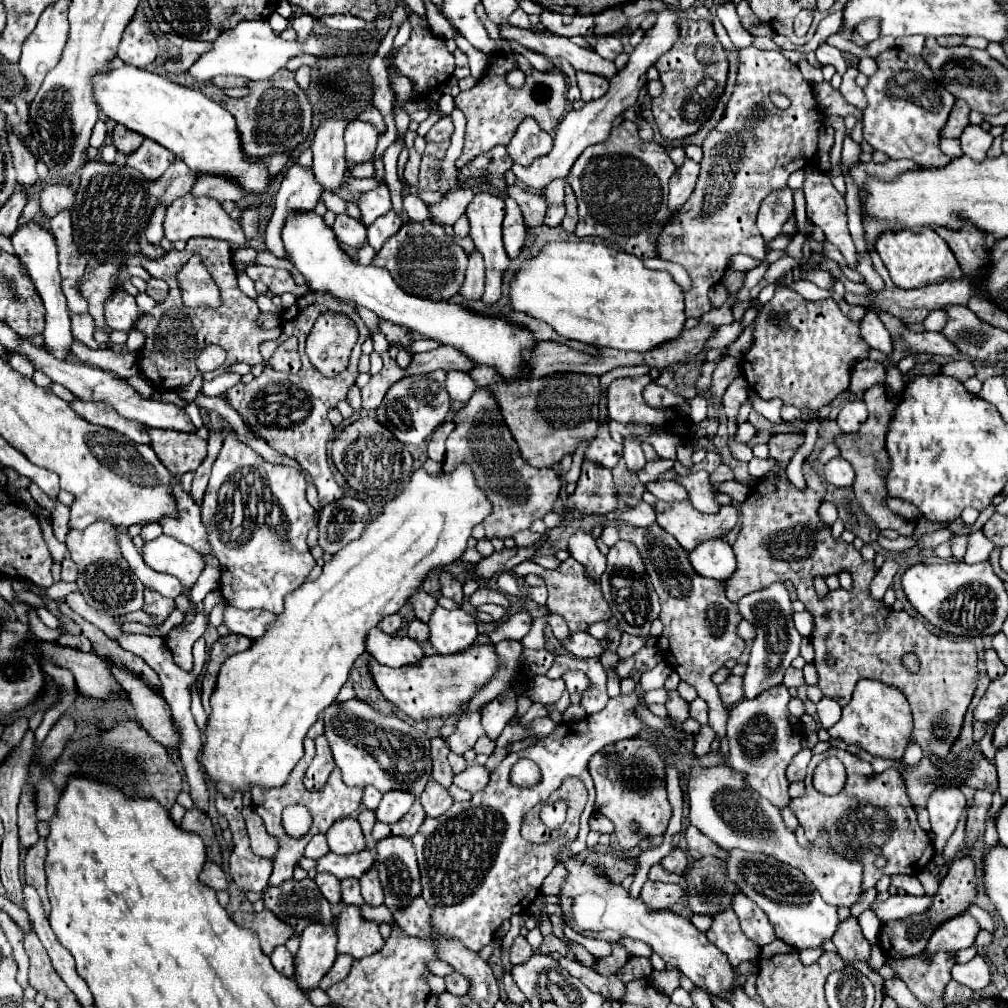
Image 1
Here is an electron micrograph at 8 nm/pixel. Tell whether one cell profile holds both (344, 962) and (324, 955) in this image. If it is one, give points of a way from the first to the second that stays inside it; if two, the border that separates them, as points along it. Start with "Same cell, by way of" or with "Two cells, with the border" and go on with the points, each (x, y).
Two cells, with the border (319, 986), (321, 979), (323, 979), (323, 977), (329, 972), (329, 969), (331, 969), (331, 967), (334, 965), (335, 959), (337, 958), (338, 954)

